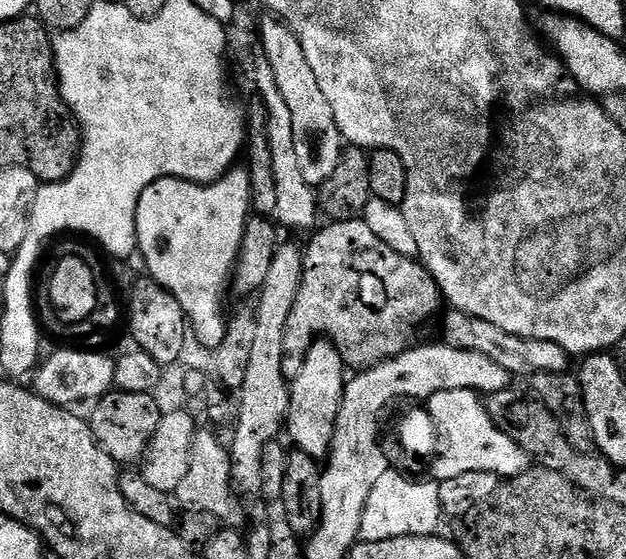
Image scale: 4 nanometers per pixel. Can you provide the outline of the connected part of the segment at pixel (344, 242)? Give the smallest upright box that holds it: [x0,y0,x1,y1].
[283,219,443,381]

